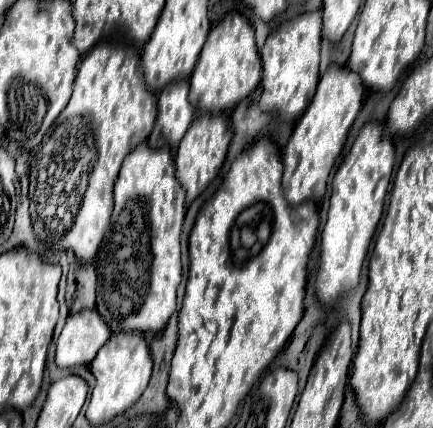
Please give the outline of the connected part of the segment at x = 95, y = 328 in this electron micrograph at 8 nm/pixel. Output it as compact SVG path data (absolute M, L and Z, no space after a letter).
M85 309L67 317L57 339L57 367L87 365L105 345L111 331L95 309Z

